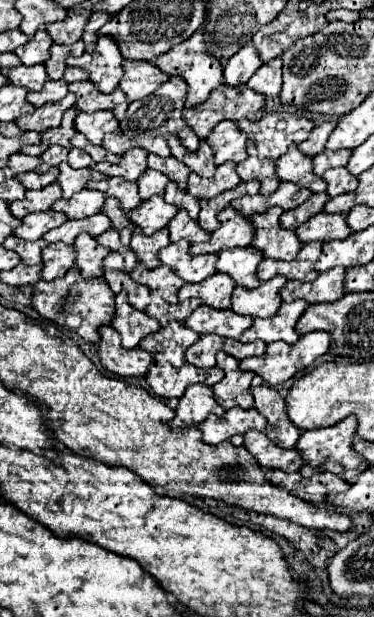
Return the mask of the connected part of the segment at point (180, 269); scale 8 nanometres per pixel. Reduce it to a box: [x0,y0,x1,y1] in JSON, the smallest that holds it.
[158,241,216,283]

